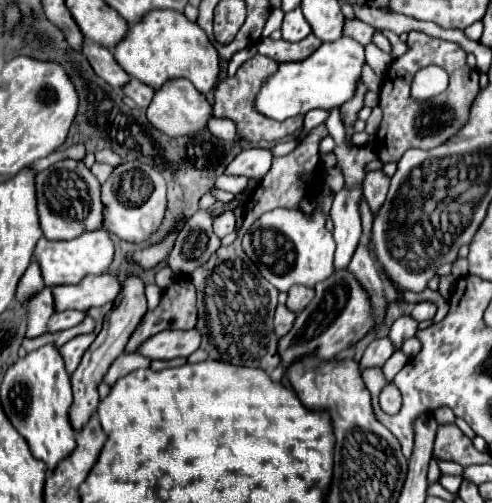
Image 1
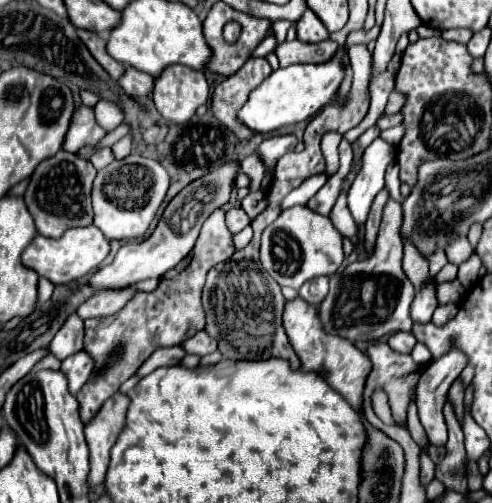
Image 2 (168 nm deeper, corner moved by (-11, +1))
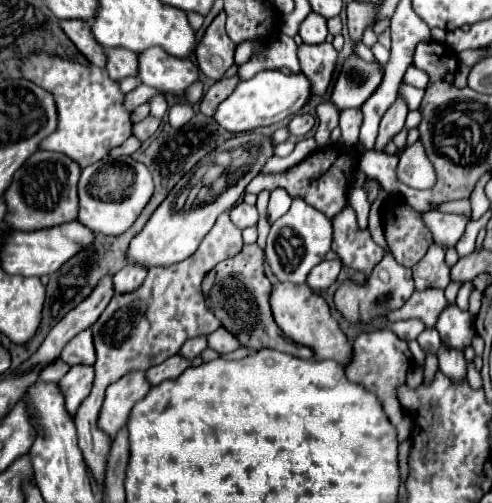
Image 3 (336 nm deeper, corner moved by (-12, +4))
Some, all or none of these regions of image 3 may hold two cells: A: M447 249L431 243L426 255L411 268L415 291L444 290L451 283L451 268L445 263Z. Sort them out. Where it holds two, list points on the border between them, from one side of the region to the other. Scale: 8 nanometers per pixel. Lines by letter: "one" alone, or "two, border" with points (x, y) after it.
A: one

